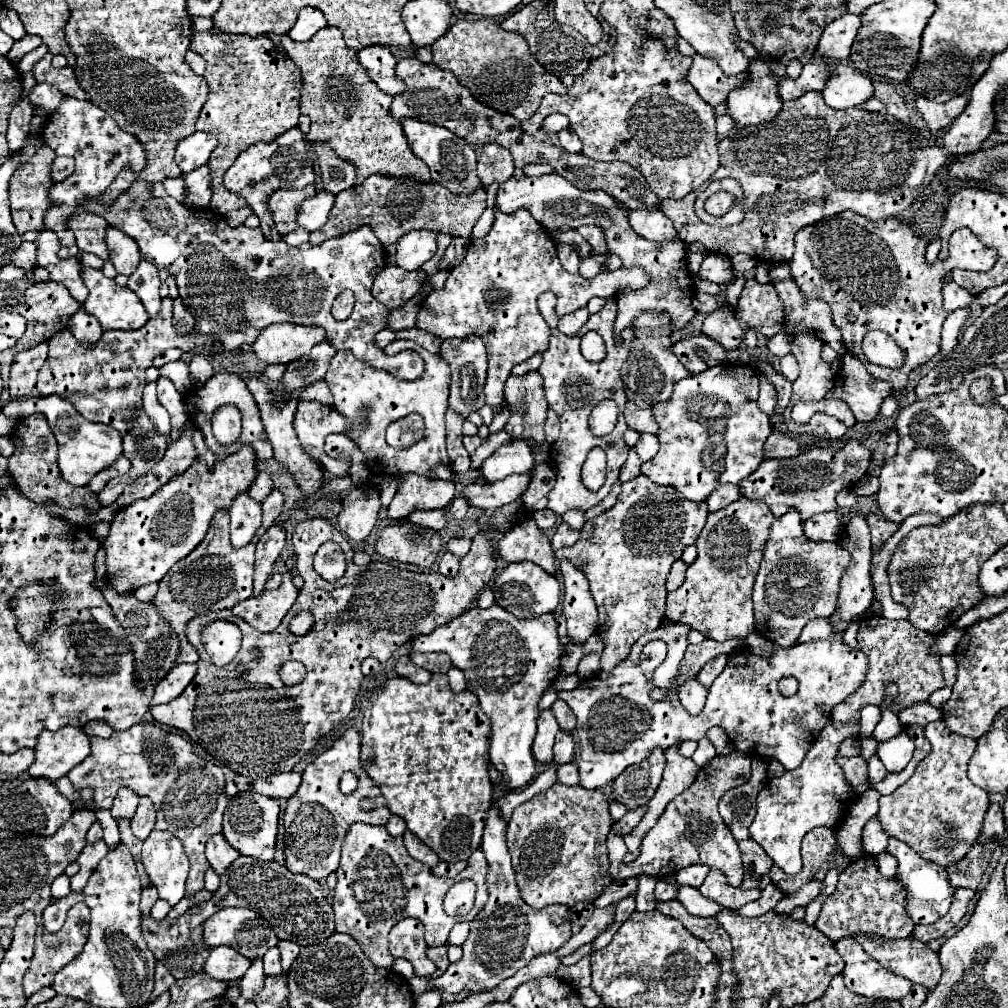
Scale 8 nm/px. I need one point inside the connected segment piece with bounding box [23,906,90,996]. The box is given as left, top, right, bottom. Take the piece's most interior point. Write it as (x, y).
(52, 951)

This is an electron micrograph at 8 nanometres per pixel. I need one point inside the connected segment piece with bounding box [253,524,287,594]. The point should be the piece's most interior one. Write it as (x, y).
(270, 545)

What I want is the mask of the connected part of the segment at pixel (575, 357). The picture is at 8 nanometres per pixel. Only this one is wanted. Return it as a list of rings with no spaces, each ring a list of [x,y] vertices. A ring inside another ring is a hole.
[[[607,298],[607,304],[599,312],[591,314],[589,320],[587,320],[587,332],[595,330],[605,340],[605,346],[607,346],[605,360],[601,360],[601,362],[587,362],[583,358],[581,350],[579,350],[581,334],[567,336],[567,334],[559,332],[557,328],[553,328],[549,346],[543,352],[543,362],[539,366],[539,374],[543,376],[545,398],[549,402],[549,408],[553,408],[557,412],[559,420],[561,420],[561,434],[559,434],[557,442],[551,444],[551,462],[553,462],[553,466],[557,470],[557,482],[555,482],[553,490],[549,492],[549,504],[547,504],[547,508],[557,512],[559,516],[563,512],[567,512],[569,508],[587,510],[587,508],[597,506],[609,494],[613,482],[619,478],[621,466],[627,460],[627,450],[629,448],[627,448],[627,444],[623,440],[623,432],[627,430],[623,412],[619,412],[619,420],[615,424],[613,432],[603,436],[603,438],[589,436],[589,426],[587,426],[589,412],[593,410],[593,406],[597,402],[601,402],[605,398],[611,398],[611,400],[617,402],[619,408],[625,408],[625,404],[627,404],[627,396],[623,392],[623,380],[621,380],[621,366],[625,364],[625,360],[627,360],[627,356],[629,356],[629,352],[633,348],[635,330],[625,328],[623,330],[625,344],[621,348],[617,348],[615,342],[613,342],[613,320],[615,320],[615,314],[617,314],[615,298]],[[595,446],[603,448],[605,454],[607,454],[607,478],[605,478],[605,484],[601,486],[599,492],[587,490],[583,480],[581,480],[581,466],[583,466],[583,462],[587,458],[587,452],[591,448],[595,448]]]

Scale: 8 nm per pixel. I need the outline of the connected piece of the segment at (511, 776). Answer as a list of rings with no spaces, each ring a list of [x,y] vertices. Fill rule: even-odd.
[[[497,604],[487,610],[471,608],[431,634],[413,638],[409,642],[409,652],[445,652],[453,666],[465,672],[467,690],[475,690],[483,712],[491,720],[488,749],[491,764],[505,774],[503,784],[495,786],[495,796],[529,784],[535,774],[531,742],[535,738],[535,720],[539,716],[537,702],[547,684],[559,676],[561,648],[553,614],[517,620]]]

